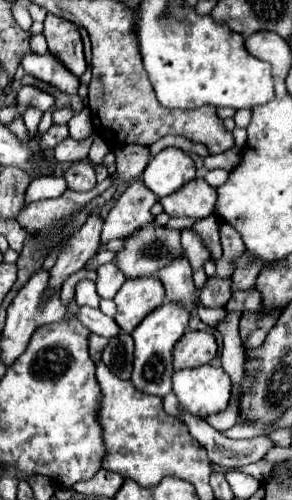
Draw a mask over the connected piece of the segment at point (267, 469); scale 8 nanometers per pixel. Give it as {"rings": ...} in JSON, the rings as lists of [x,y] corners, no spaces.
{"rings":[[[264,459],[247,466],[236,468],[236,470],[249,474],[260,482],[269,478],[272,469],[273,464]]]}

